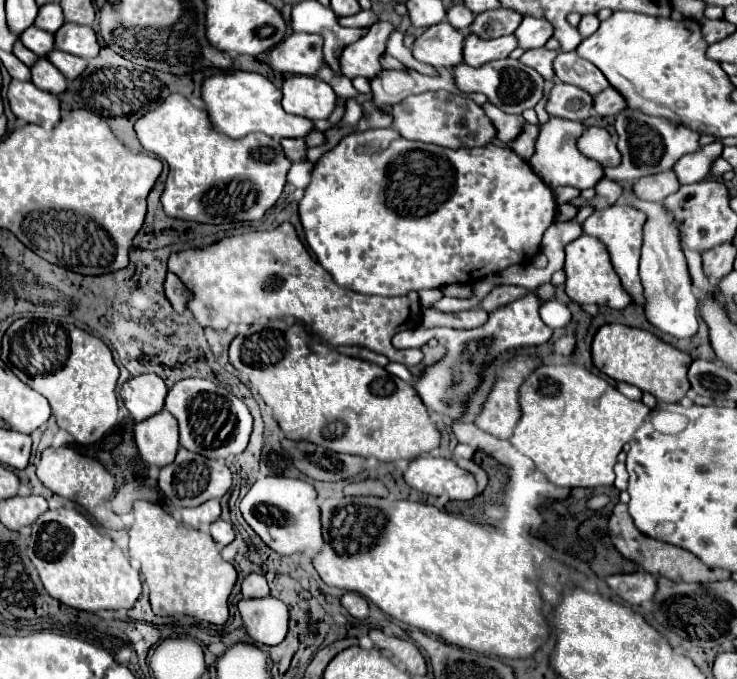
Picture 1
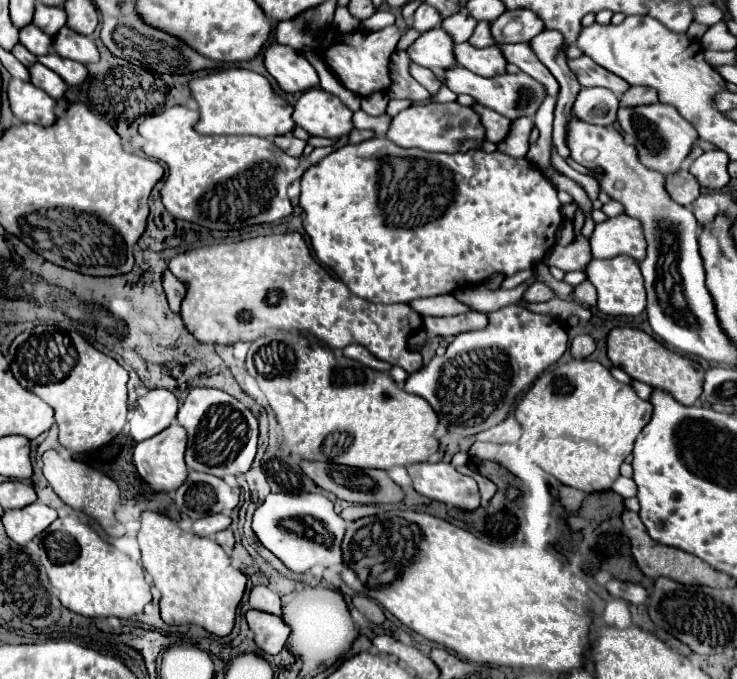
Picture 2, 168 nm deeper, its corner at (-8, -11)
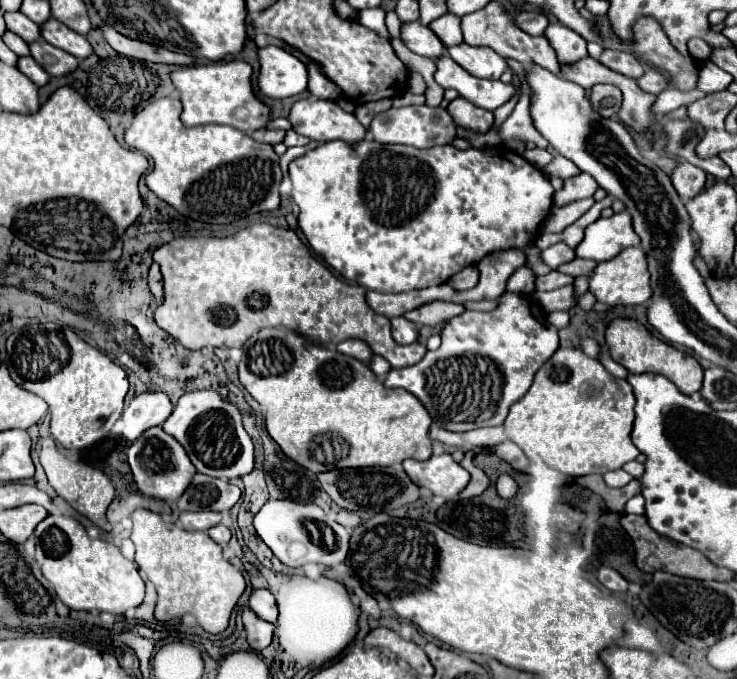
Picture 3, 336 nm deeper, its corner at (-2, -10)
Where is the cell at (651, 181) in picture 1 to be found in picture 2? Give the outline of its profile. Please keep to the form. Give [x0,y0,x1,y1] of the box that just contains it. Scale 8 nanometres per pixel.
[666,170,700,208]

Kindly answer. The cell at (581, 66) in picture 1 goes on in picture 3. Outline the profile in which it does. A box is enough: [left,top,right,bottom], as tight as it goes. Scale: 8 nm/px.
[598,51,644,79]

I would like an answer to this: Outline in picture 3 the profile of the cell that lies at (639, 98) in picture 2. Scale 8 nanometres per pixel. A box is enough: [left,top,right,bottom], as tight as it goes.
[638,69,668,95]

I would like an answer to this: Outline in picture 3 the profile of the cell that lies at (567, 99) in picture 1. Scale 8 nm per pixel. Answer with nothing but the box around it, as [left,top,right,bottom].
[590,85,622,117]

